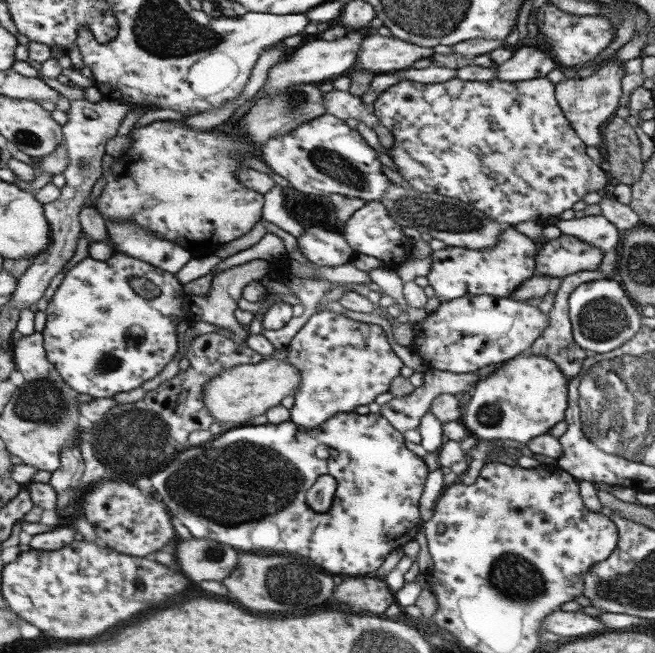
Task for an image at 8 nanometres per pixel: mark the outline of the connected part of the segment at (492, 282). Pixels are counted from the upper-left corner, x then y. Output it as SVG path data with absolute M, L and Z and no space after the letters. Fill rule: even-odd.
M513 226L501 229L496 240L495 246L481 250L446 246L443 250L432 251L429 254L431 270L426 277L428 285L433 289L434 297L439 302L447 302L466 295L507 298L513 290L517 290L523 282L532 278L537 245Z

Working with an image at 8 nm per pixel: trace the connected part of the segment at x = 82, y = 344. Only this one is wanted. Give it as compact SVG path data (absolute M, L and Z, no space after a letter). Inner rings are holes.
M113 253L105 261L86 257L65 273L61 284L47 301L45 327L41 332L45 358L65 385L77 394L86 394L93 399L109 398L117 392L134 390L154 378L173 358L177 352L175 327L180 321L185 321L189 326L194 323L190 308L189 295L183 292L174 274L165 273L123 253ZM142 276L161 290L158 297L147 300L129 287L128 278Z

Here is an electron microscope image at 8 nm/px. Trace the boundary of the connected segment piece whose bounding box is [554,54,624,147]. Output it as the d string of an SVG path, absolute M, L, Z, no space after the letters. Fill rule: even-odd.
M612 54L599 64L599 69L592 75L578 79L563 79L554 84L554 97L563 116L585 146L595 147L601 142L603 126L619 106L617 100L621 94L620 81L623 75L623 63Z

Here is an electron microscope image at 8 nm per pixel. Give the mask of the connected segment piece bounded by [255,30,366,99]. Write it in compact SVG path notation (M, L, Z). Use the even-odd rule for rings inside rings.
M348 30L339 40L331 40L331 42L312 37L297 47L293 55L287 56L284 61L277 61L269 68L267 77L255 97L258 99L270 97L274 96L277 91L283 91L293 85L297 86L303 83L317 85L320 82L336 78L345 70L353 68L358 57L359 45L363 43L365 37L361 32L353 30Z

